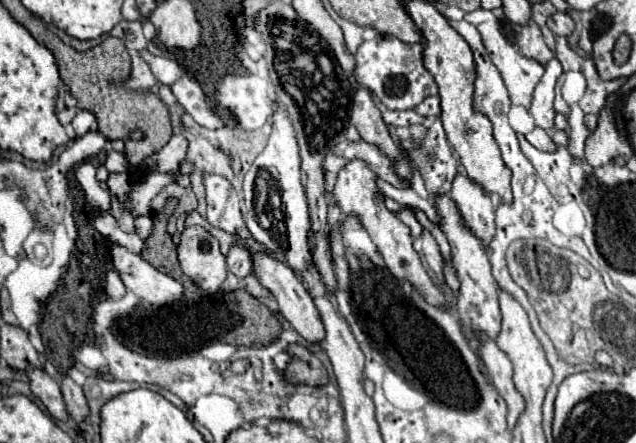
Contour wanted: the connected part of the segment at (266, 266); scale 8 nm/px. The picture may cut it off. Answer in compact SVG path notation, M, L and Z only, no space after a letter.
M251 252L251 260L255 260L255 278L259 280L259 284L263 288L267 288L273 294L273 298L275 298L275 302L279 306L279 312L291 322L291 326L303 338L307 338L309 342L319 342L325 336L319 312L317 312L311 296L309 296L309 292L305 290L303 282L295 276L295 272L285 262L277 260L277 258L273 258L273 256L265 254L265 252Z

